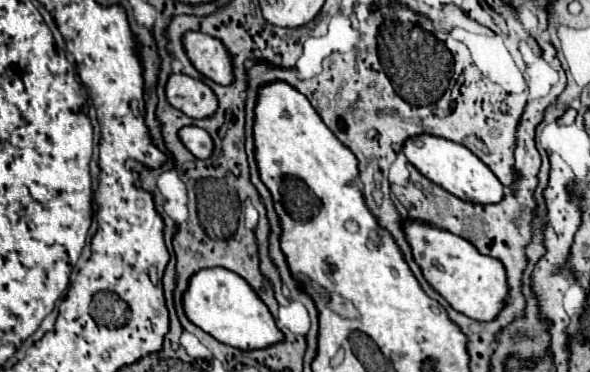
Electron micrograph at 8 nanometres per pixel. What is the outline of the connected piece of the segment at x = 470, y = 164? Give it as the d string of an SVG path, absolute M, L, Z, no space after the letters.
M417 134L405 140L401 152L425 178L439 184L441 188L445 188L447 192L455 194L461 200L489 204L499 202L503 198L503 184L495 178L495 174L471 150L457 142L431 134Z

